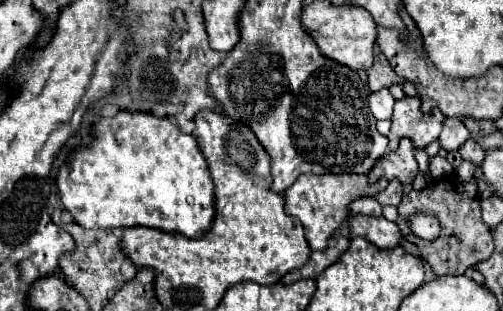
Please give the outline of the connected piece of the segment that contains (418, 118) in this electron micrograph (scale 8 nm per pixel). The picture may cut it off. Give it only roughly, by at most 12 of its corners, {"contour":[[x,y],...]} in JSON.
{"contour":[[419,97],[395,101],[389,149],[409,137],[423,149],[441,133],[443,113],[423,113]]}

